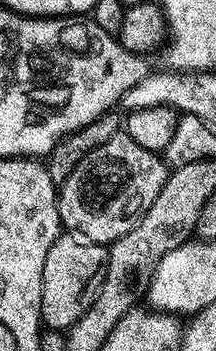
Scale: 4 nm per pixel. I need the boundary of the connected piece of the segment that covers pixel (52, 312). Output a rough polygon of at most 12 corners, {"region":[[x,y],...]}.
{"region":[[61,232],[42,264],[42,316],[67,331],[106,276],[99,242]]}

